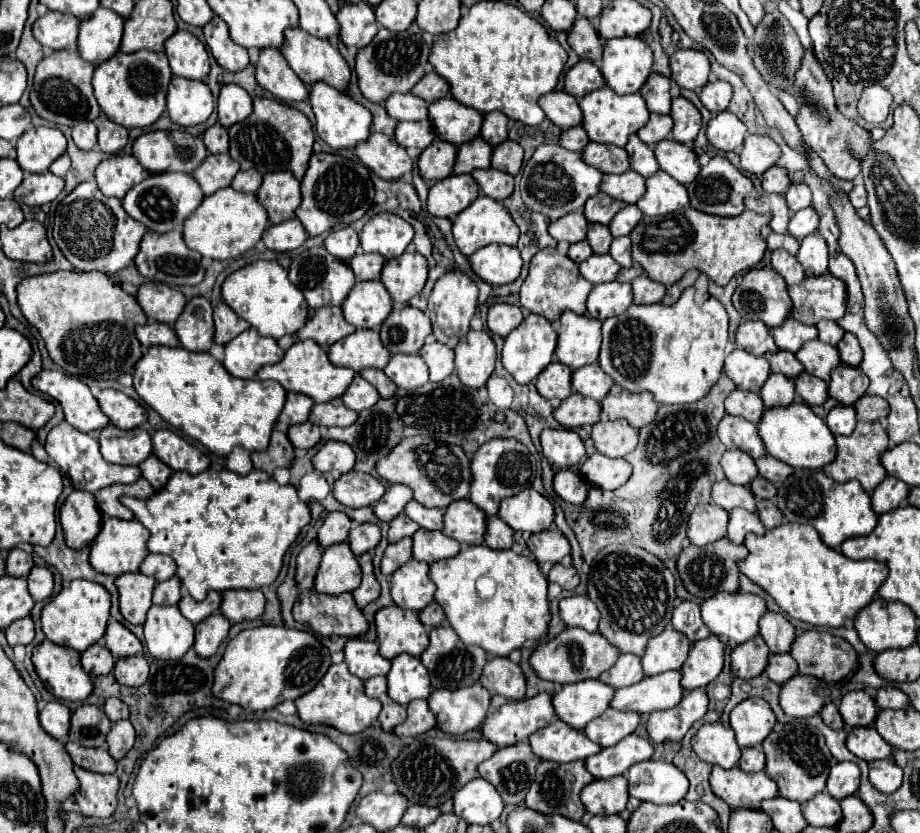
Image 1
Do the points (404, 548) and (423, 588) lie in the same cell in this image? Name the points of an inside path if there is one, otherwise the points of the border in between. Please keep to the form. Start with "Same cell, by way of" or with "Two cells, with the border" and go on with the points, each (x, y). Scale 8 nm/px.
Two cells, with the border (390, 577), (399, 568), (401, 568), (403, 564), (406, 564), (409, 560), (413, 559)

